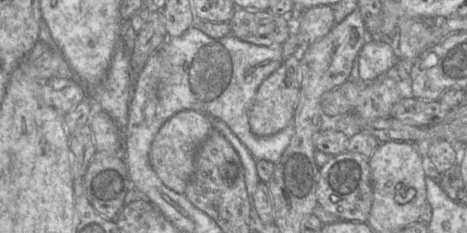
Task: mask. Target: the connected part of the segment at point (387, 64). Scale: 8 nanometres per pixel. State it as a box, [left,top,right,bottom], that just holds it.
[358,39,400,82]

